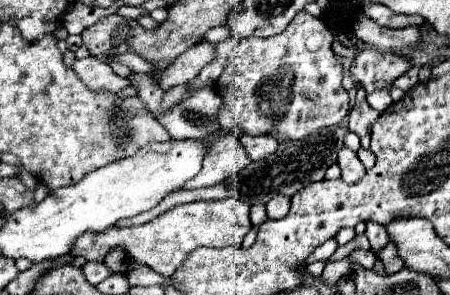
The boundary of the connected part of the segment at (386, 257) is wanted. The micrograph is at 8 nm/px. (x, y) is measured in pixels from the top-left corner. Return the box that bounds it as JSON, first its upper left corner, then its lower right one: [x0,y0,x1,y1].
[376,240,402,274]

